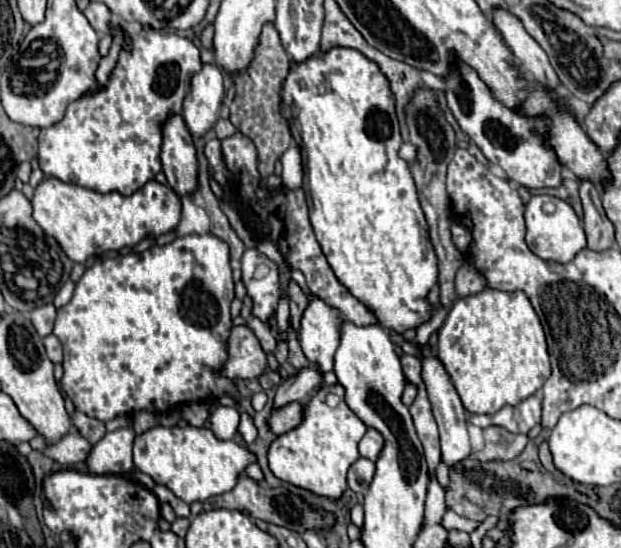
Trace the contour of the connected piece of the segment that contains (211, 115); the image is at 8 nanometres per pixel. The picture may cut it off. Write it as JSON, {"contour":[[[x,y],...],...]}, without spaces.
{"contour":[[[205,64],[191,80],[191,92],[183,100],[183,120],[189,132],[203,138],[219,118],[223,100],[223,74],[215,64]]]}

